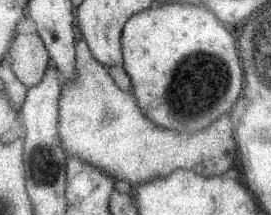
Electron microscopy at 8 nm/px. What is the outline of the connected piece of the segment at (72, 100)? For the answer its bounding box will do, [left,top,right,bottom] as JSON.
[58,38,236,187]

